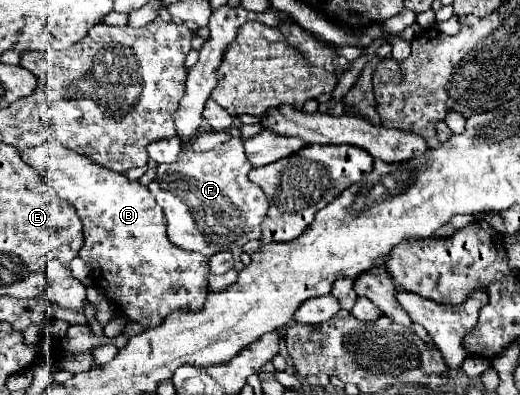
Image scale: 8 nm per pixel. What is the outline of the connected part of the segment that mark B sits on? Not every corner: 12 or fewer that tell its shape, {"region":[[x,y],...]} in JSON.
{"region":[[57,141],[21,157],[75,205],[79,255],[153,327],[207,299],[209,261],[169,243],[147,187]]}

